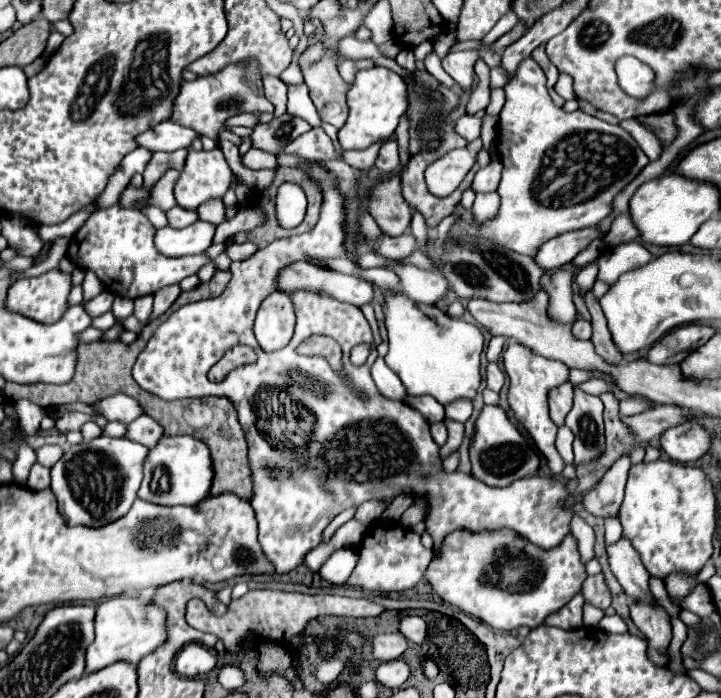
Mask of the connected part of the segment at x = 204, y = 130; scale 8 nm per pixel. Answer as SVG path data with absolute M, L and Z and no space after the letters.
M248 60L246 64L226 66L222 72L206 78L196 78L194 82L182 80L180 94L174 100L170 120L196 130L200 136L210 136L218 142L218 130L222 128L224 120L242 112L274 112L274 104L264 98L258 66L254 60Z

